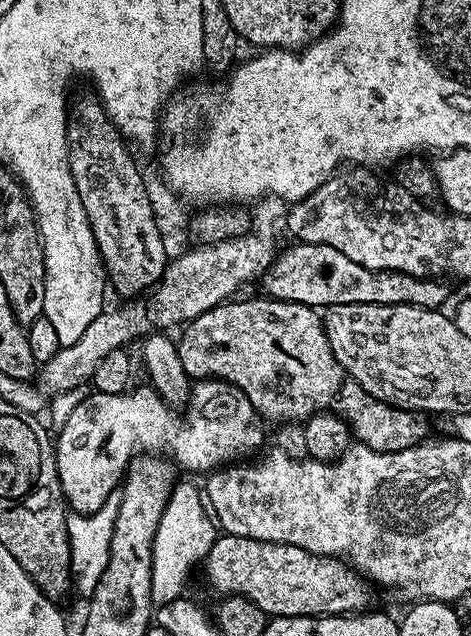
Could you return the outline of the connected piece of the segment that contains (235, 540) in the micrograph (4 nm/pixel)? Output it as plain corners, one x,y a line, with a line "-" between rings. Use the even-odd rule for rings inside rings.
221,533
217,537
216,542
210,548
210,552
202,559
202,567
204,566
204,574
208,577
208,582
217,590
217,595
227,596
230,594
241,594
244,598
250,599
254,604
258,604
258,608
262,608
262,612
272,618
310,618
313,616
347,616
363,611
364,606
368,602
368,590
370,586
365,579
361,578
347,561
338,558
329,558
323,554
315,554
314,552
306,552
306,548
298,548
294,544
278,544
277,542
259,542
253,538
246,536
234,536
233,534

